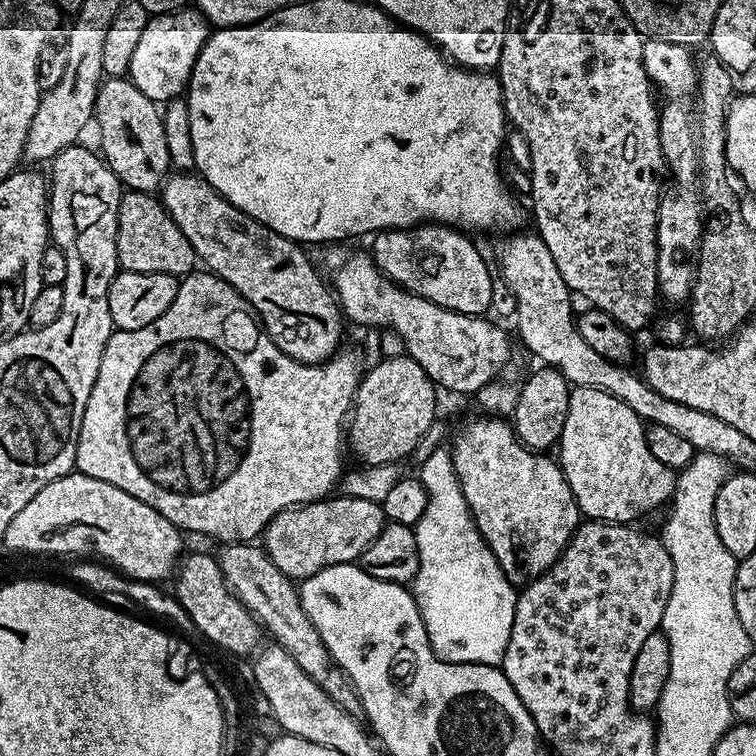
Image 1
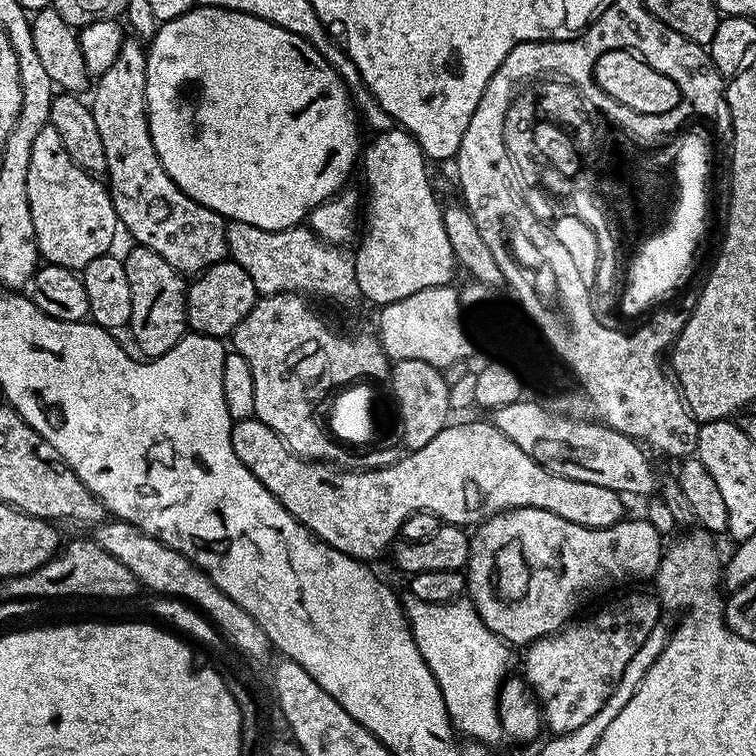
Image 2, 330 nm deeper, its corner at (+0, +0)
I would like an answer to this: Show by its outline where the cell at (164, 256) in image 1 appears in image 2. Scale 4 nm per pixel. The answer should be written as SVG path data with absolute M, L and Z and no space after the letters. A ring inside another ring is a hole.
M132 246L128 253L123 253L124 269L126 270L126 279L130 281L130 322L128 328L132 336L136 339L136 344L145 353L148 358L155 358L166 354L166 350L170 350L178 343L183 336L189 331L188 322L188 290L186 280L182 273L174 266L170 266L170 262L166 262L166 258L162 258L162 254L158 254L154 250L143 246Z

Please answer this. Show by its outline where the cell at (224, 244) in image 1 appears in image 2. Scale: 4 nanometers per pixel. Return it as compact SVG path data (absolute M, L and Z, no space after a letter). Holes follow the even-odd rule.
M136 38L125 39L118 50L118 58L114 58L114 66L106 70L95 81L91 89L90 107L94 114L94 122L98 126L98 134L102 134L102 147L106 150L107 183L112 193L112 205L116 211L116 219L133 236L137 245L154 250L170 262L182 274L199 274L214 266L229 255L227 246L227 230L224 217L214 210L202 206L194 198L190 198L166 174L158 154L154 150L154 142L148 125L148 103L146 102L146 74L144 67L148 57L146 48Z

